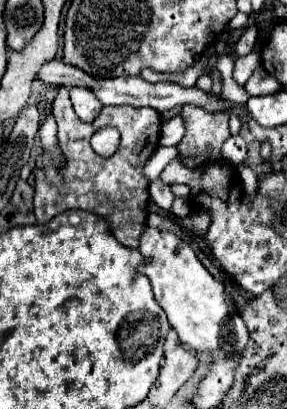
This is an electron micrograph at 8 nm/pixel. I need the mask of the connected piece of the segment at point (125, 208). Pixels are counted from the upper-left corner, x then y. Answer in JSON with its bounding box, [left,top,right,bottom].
[34,89,160,247]

